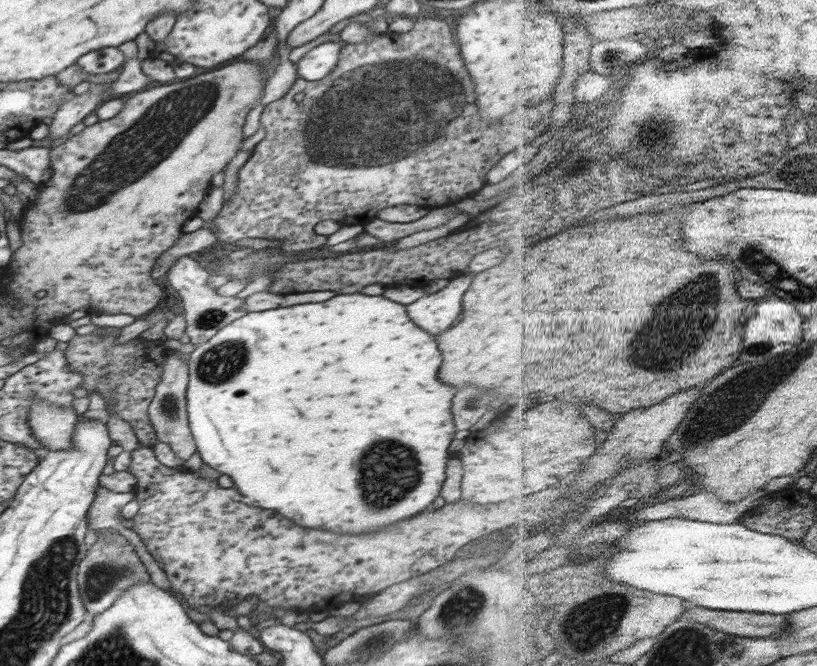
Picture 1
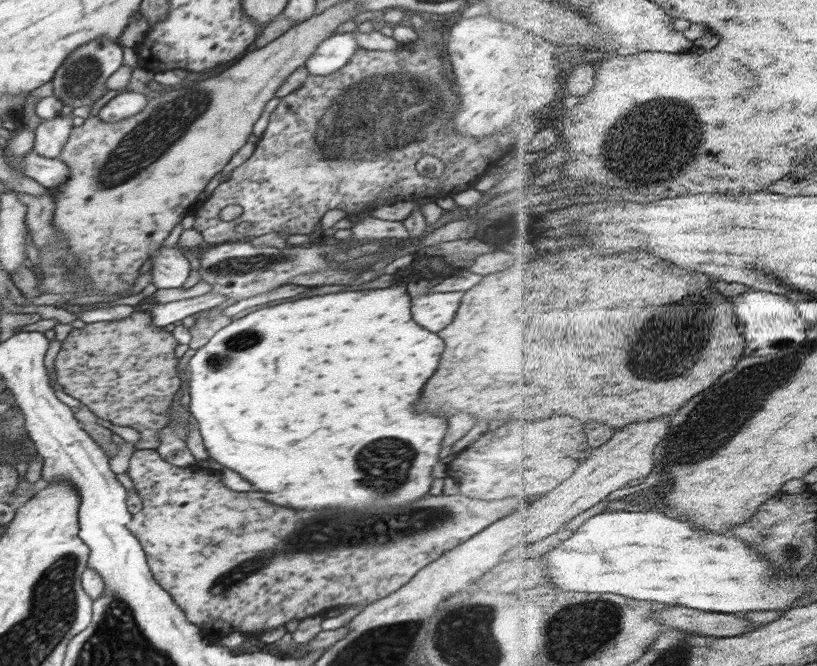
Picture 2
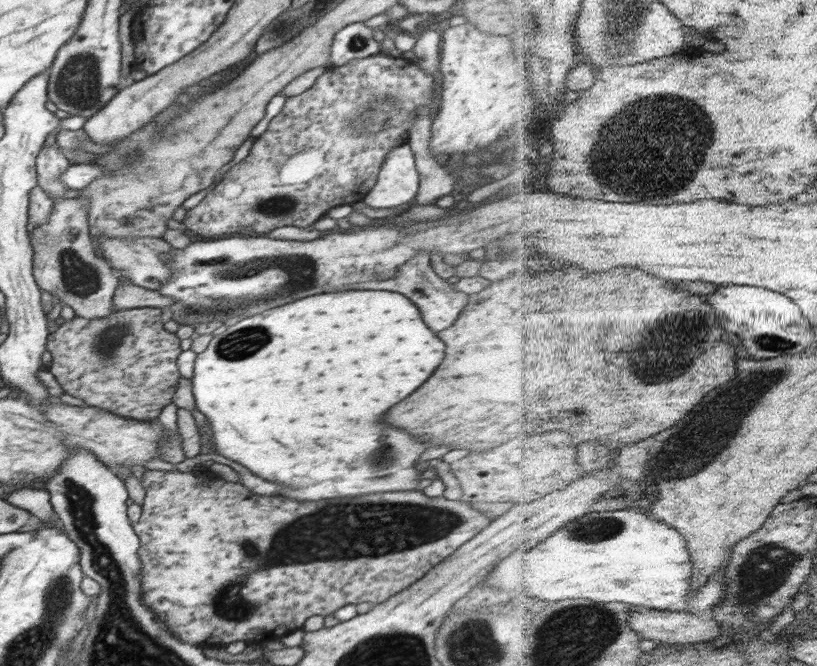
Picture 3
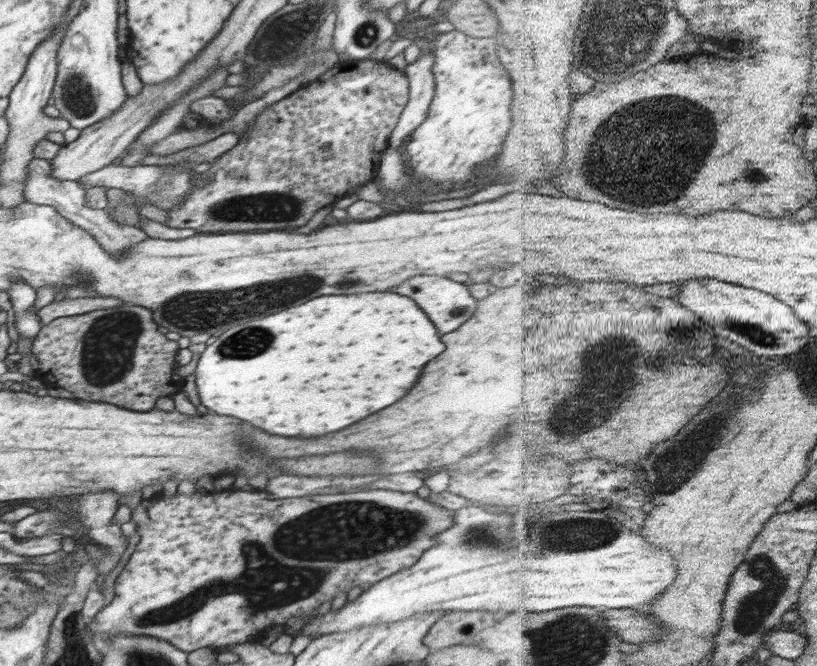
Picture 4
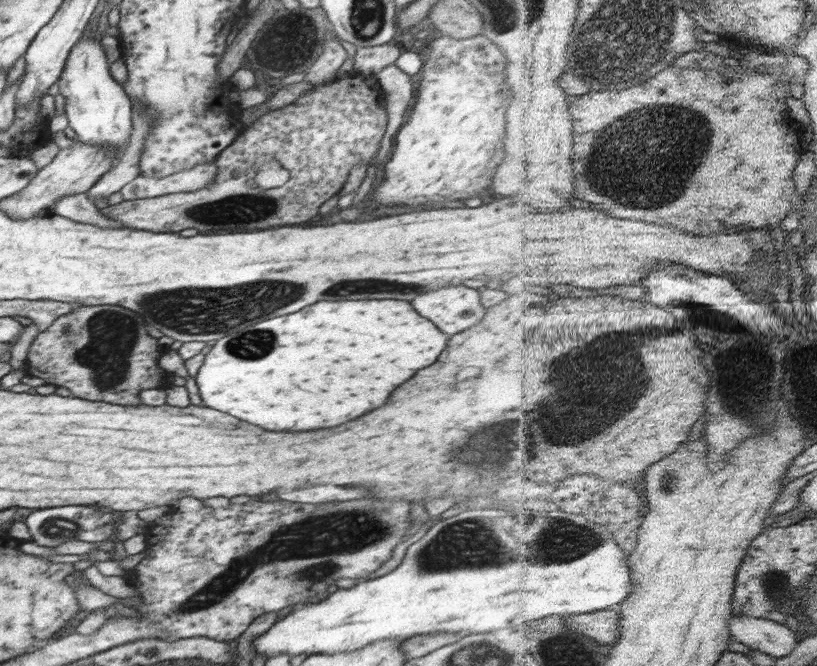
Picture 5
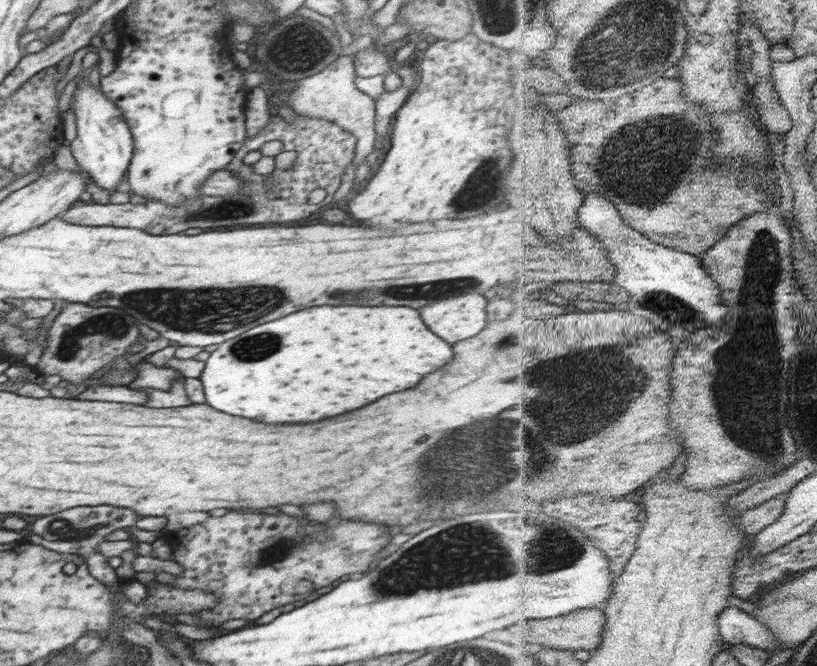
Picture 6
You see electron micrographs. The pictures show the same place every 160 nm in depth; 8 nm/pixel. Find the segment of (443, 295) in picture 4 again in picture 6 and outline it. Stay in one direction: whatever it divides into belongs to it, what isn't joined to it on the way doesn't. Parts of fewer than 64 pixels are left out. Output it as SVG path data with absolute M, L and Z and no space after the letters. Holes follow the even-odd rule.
M479 292L441 297L420 308L420 316L436 336L454 344L476 336L487 326L487 297Z

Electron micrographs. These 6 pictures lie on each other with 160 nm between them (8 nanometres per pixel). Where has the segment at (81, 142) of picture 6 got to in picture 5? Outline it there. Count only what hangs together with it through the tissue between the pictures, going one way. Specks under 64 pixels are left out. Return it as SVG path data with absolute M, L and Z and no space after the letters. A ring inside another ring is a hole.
M98 30L95 31L95 33L92 33L88 36L88 39L80 39L73 47L72 50L69 52L69 55L67 56L67 61L65 62L65 67L63 68L63 73L61 74L61 77L58 80L60 93L64 98L66 99L65 102L65 113L69 120L69 128L71 128L76 133L76 140L83 142L84 144L93 144L96 146L97 144L112 144L112 147L117 147L118 150L118 156L125 150L127 147L127 143L129 142L129 137L131 136L131 130L133 129L133 120L131 119L132 116L132 102L131 98L127 95L127 92L123 89L123 85L119 83L118 81L114 80L112 78L108 62L106 61L106 55L104 53L104 49L102 49L102 43L101 41L96 41L94 39L94 35L96 34Z

